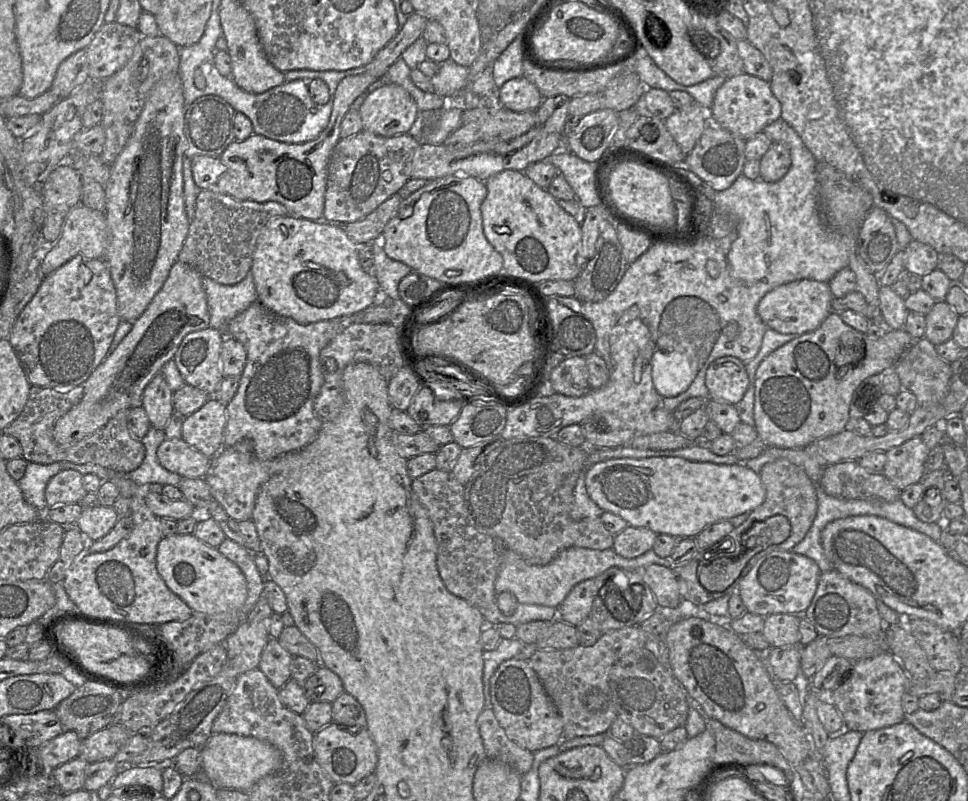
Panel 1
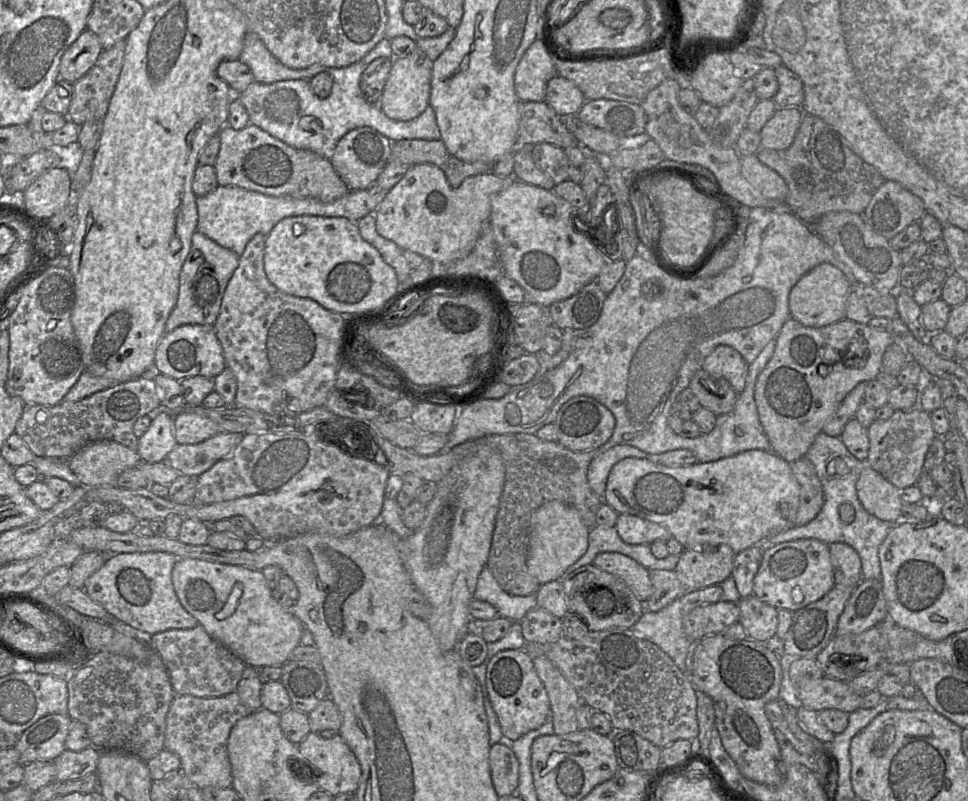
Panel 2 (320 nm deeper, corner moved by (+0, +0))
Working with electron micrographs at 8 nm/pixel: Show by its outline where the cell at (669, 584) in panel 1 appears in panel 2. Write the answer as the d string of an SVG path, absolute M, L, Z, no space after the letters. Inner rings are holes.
M602 552L592 564L623 579L641 601L646 602L651 597L653 586L649 570L634 559L618 552Z

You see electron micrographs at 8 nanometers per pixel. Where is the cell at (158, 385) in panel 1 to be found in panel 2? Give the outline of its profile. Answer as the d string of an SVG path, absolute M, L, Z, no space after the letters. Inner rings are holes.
M161 408L152 415L148 430L138 438L136 452L141 461L164 462L167 455L177 445L173 430L174 418L171 413Z

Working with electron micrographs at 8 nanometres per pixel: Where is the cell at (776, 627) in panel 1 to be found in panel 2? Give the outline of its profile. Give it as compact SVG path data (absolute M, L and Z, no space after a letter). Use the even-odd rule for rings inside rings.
M755 595L741 598L739 601L740 618L750 639L765 643L776 636L778 627L778 610Z

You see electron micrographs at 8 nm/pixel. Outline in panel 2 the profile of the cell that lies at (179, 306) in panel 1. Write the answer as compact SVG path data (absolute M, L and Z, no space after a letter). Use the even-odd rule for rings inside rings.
M196 231L192 236L191 250L180 272L178 299L165 324L165 333L185 324L214 325L226 287L239 265L239 259L235 252Z

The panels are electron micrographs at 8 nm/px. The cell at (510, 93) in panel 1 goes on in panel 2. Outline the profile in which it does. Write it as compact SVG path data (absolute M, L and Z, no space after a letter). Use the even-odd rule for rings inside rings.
M556 75L547 83L544 101L560 117L570 117L578 113L586 100L572 81Z

